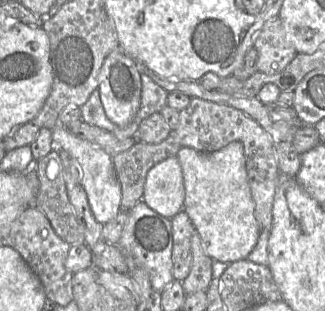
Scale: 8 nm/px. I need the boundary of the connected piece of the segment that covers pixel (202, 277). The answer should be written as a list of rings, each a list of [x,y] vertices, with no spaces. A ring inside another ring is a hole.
[[[197,231],[191,238],[192,264],[189,275],[182,282],[182,286],[186,295],[199,291],[206,291],[213,279],[212,262],[204,251],[201,239]]]

